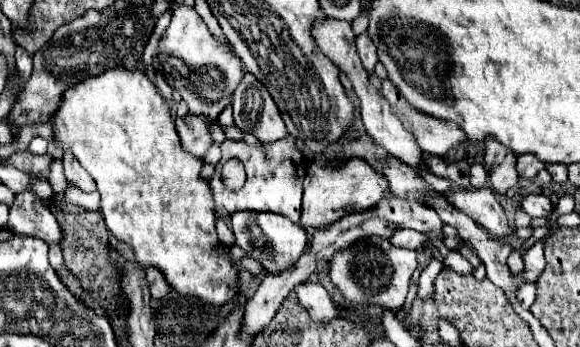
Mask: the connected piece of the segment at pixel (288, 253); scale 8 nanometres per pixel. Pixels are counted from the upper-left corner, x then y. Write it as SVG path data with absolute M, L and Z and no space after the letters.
M265 212L265 214L231 214L231 228L237 238L237 246L241 246L251 258L259 260L267 272L281 272L285 268L291 268L293 262L305 252L307 248L307 232L299 224L291 224L289 218L283 218L281 214Z

